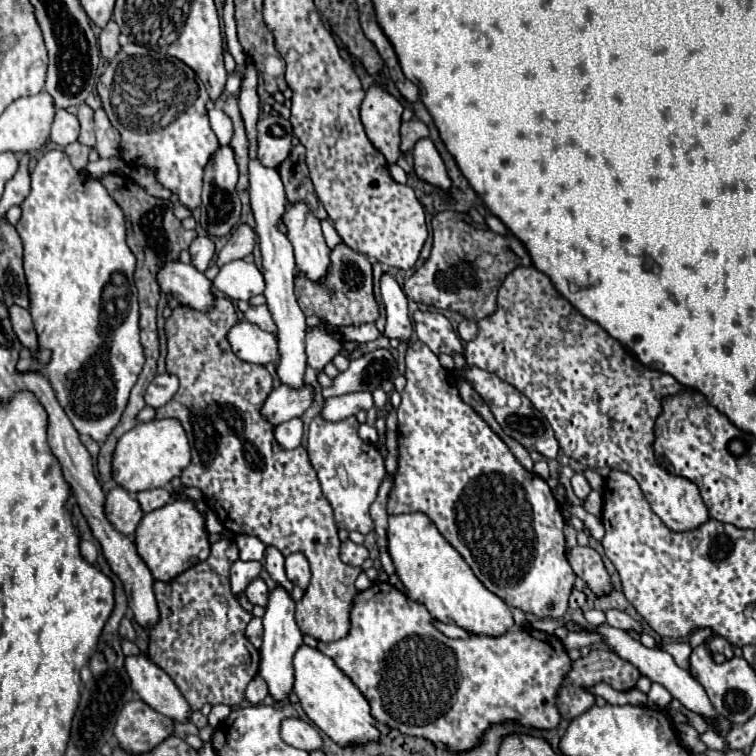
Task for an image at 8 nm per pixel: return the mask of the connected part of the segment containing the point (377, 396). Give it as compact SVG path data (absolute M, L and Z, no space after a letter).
M376 388L372 392L372 396L377 409L376 417L379 418L384 415L384 406L388 400L388 395L383 391L382 388Z

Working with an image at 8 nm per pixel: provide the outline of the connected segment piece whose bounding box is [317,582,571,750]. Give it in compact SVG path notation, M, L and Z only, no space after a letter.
M373 582L367 590L359 592L355 598L353 598L353 604L351 604L351 612L349 612L349 620L351 620L351 628L347 632L347 636L343 636L341 640L335 640L335 642L319 642L319 650L333 658L333 662L341 668L341 672L359 688L359 692L367 698L369 706L371 706L371 716L377 720L377 722L383 722L387 724L389 728L393 730L399 730L401 734L407 734L407 736L419 736L419 738L427 738L431 740L433 744L445 744L447 750L471 750L471 746L479 746L479 742L483 742L483 734L487 732L487 726L493 726L495 722L515 722L523 728L537 728L537 730L551 730L559 724L561 716L557 712L557 690L561 688L561 682L563 682L563 676L567 674L567 670L571 668L571 660L561 644L559 638L555 636L549 636L545 632L525 632L525 630L519 630L519 628L513 628L509 632L505 632L503 636L497 636L497 638L491 638L491 636L469 636L465 640L453 640L453 638L447 638L445 634L441 634L435 626L433 626L433 618L429 616L427 608L409 600L405 594L401 594L395 586L391 586L389 582Z

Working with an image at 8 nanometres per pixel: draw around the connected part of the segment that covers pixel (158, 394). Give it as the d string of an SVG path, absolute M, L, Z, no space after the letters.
M159 374L149 384L149 388L145 390L143 400L145 400L147 406L151 406L151 408L157 410L159 406L167 404L175 396L177 388L179 388L179 380L175 376L171 376L171 374Z

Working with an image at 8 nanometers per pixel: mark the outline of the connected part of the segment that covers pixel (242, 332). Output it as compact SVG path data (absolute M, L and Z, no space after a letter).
M239 320L229 332L227 342L231 344L231 350L241 358L243 362L251 364L269 364L277 362L277 336L261 330L259 326Z

